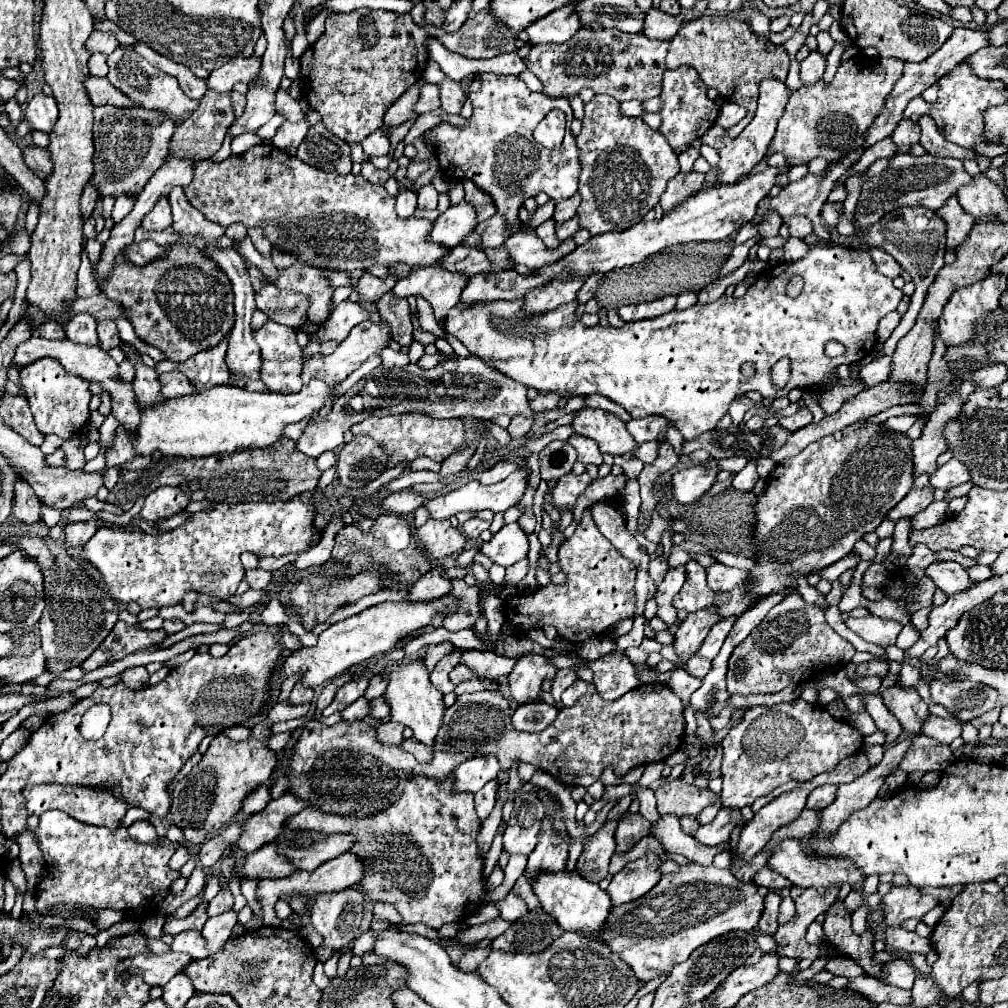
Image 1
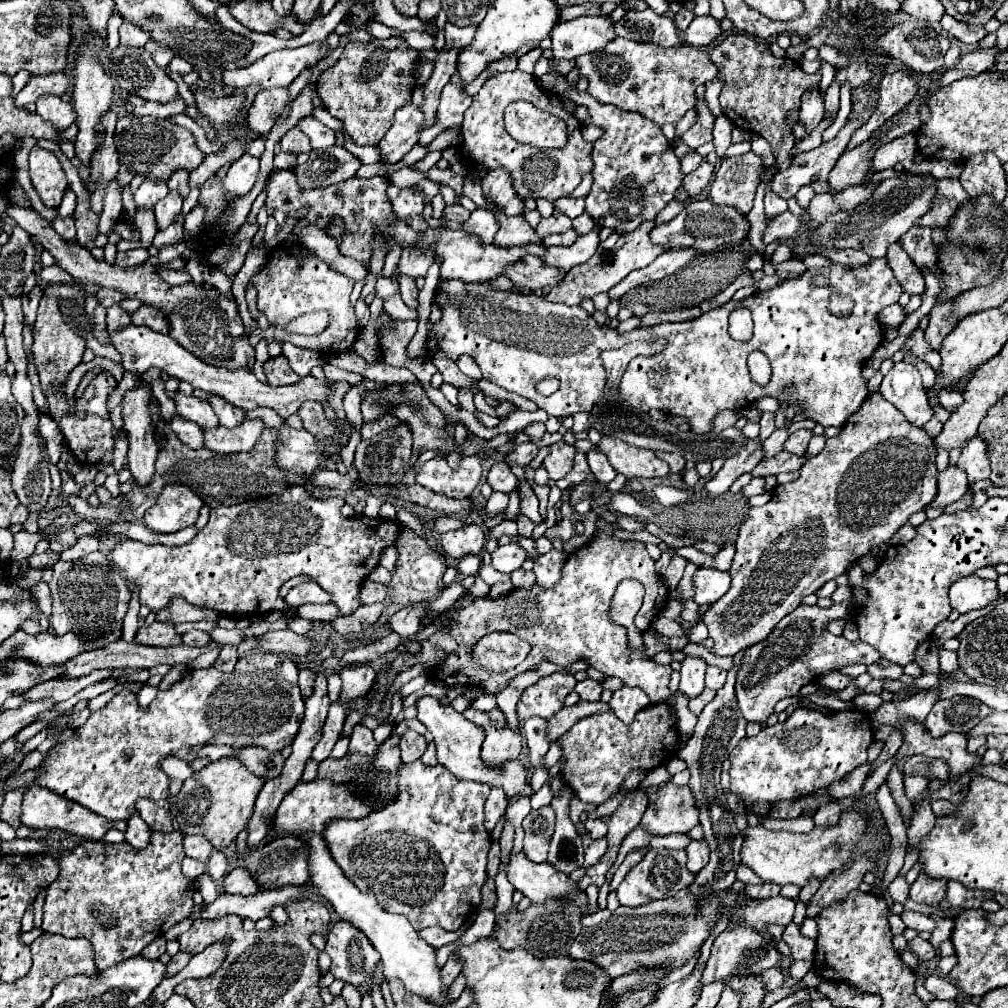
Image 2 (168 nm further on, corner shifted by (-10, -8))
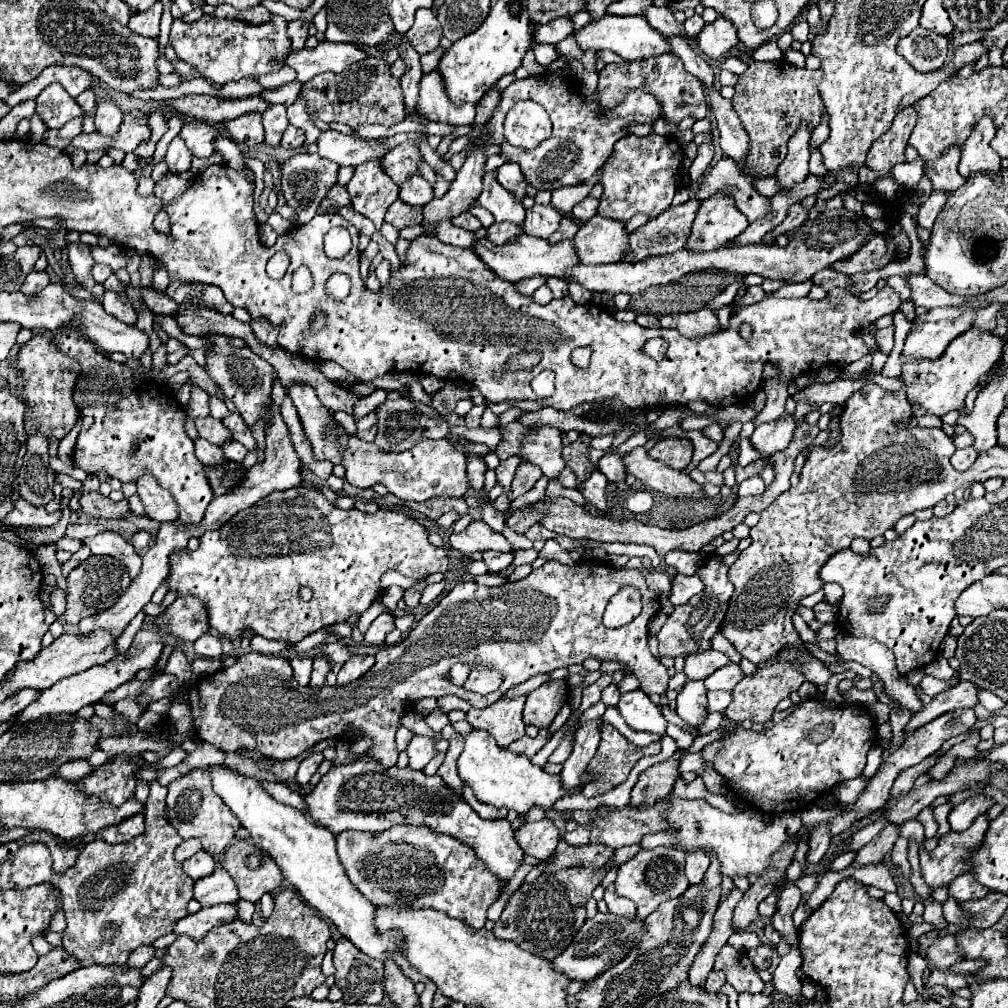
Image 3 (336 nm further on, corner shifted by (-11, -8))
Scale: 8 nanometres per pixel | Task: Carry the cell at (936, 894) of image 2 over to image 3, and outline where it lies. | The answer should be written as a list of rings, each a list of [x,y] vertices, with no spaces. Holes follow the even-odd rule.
[[[981,814],[965,832],[949,832],[943,836],[935,850],[925,852],[919,850],[921,856],[921,872],[925,882],[931,888],[947,886],[951,880],[955,880],[959,874],[969,870],[967,860],[971,858],[971,852],[979,848],[983,842],[983,836],[989,828],[989,820],[985,814]]]

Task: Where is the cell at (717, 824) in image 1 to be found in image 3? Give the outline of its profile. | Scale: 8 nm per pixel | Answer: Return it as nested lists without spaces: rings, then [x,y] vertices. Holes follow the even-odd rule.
[[[691,852],[687,854],[687,864],[685,864],[685,874],[687,874],[687,880],[691,884],[701,884],[703,878],[705,878],[705,872],[709,868],[709,858],[703,854],[703,852]]]

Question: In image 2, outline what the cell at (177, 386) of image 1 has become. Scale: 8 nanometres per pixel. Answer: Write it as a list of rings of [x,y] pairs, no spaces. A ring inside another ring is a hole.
[[[176,392],[174,404],[176,404],[176,412],[180,416],[184,416],[186,420],[192,420],[192,422],[196,422],[202,428],[218,426],[218,418],[216,418],[214,410],[210,408],[210,404],[206,400],[200,400],[196,396],[186,396],[182,392]]]

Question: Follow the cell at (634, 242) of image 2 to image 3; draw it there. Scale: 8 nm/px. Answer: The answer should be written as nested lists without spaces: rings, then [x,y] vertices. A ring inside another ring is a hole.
[[[691,198],[681,206],[671,206],[667,212],[661,212],[657,218],[635,230],[629,236],[633,252],[627,254],[623,262],[639,262],[647,256],[671,254],[685,248],[699,204],[699,200]]]

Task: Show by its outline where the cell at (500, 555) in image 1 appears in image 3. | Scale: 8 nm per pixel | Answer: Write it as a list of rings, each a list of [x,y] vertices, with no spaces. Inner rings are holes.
[[[487,550],[483,552],[483,562],[487,564],[489,572],[497,574],[501,570],[505,570],[513,560],[513,552],[495,552],[495,550]]]

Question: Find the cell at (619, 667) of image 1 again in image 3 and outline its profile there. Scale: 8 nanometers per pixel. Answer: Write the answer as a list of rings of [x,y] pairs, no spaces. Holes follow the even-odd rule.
[[[643,690],[625,692],[621,694],[621,700],[617,704],[621,716],[633,730],[645,730],[655,734],[665,734],[667,722],[655,702],[649,700],[649,696]]]

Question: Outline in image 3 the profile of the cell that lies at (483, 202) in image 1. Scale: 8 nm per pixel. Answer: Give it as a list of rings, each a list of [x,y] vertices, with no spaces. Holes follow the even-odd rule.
[[[507,162],[499,168],[499,174],[497,174],[497,180],[503,188],[507,188],[511,194],[515,194],[517,200],[523,200],[525,196],[525,188],[527,188],[527,182],[525,182],[525,176],[521,172],[521,168],[513,162]]]

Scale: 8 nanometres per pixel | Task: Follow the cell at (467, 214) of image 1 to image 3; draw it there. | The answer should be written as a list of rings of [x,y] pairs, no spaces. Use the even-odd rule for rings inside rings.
[[[501,222],[501,224],[493,224],[487,228],[489,240],[495,244],[507,244],[515,238],[519,238],[523,234],[523,228],[519,224],[511,224],[511,222]]]

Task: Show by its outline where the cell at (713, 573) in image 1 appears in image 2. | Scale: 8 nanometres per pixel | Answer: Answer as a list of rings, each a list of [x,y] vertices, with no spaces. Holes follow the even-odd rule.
[[[698,568],[698,572],[694,574],[694,584],[696,584],[694,602],[698,606],[712,604],[730,590],[730,574],[714,568]]]

